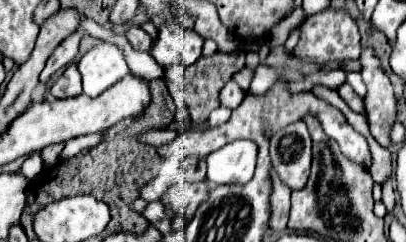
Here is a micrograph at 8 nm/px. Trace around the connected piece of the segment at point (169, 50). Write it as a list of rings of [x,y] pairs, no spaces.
[[[165,22],[161,26],[161,36],[155,40],[151,48],[151,56],[163,66],[169,68],[173,64],[191,66],[201,56],[203,38],[193,30],[183,30],[179,22]]]

